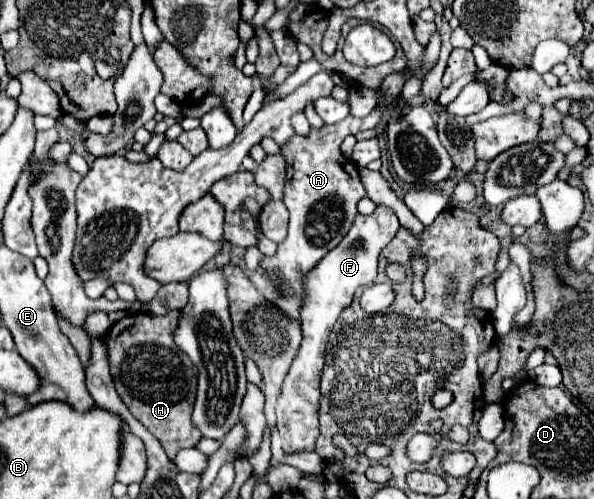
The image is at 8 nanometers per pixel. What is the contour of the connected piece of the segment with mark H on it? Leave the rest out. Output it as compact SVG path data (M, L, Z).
M171 310L165 316L133 312L115 322L103 336L107 350L111 350L109 366L119 398L129 412L155 438L159 438L171 460L181 448L193 448L201 438L191 424L191 412L197 394L197 368L173 342L177 320L177 310Z

